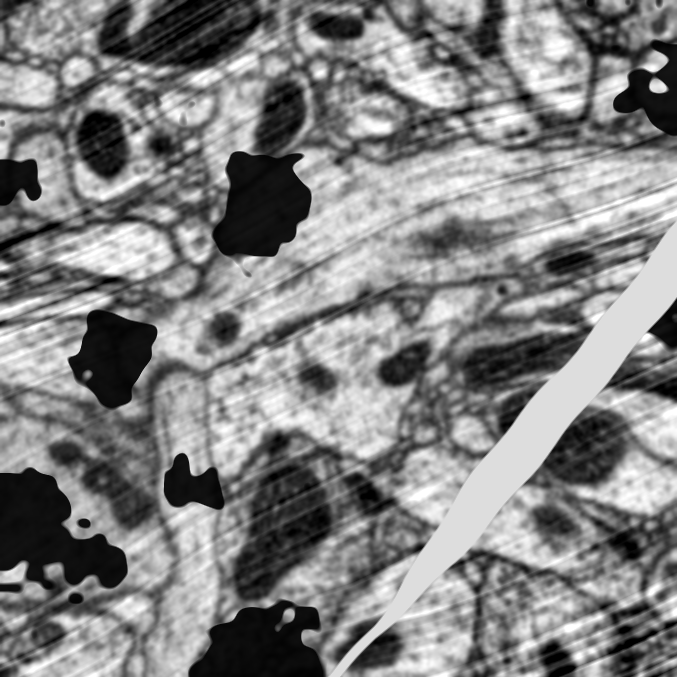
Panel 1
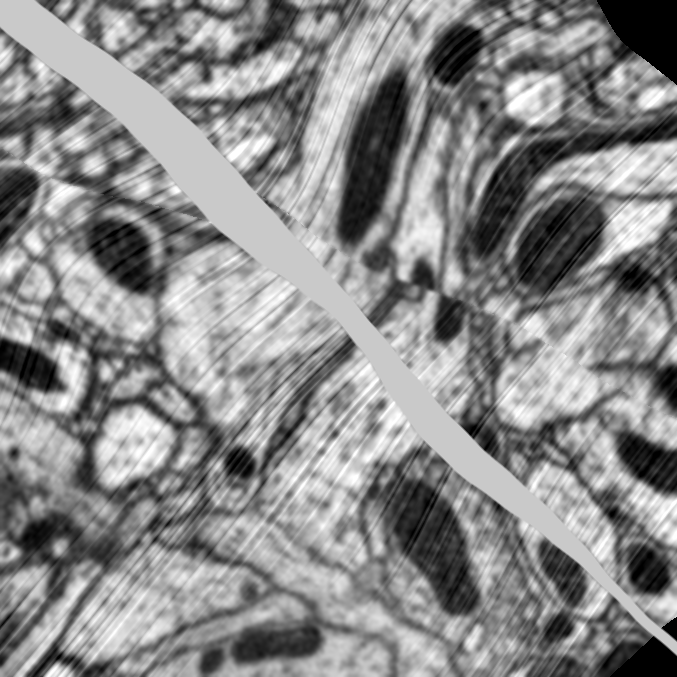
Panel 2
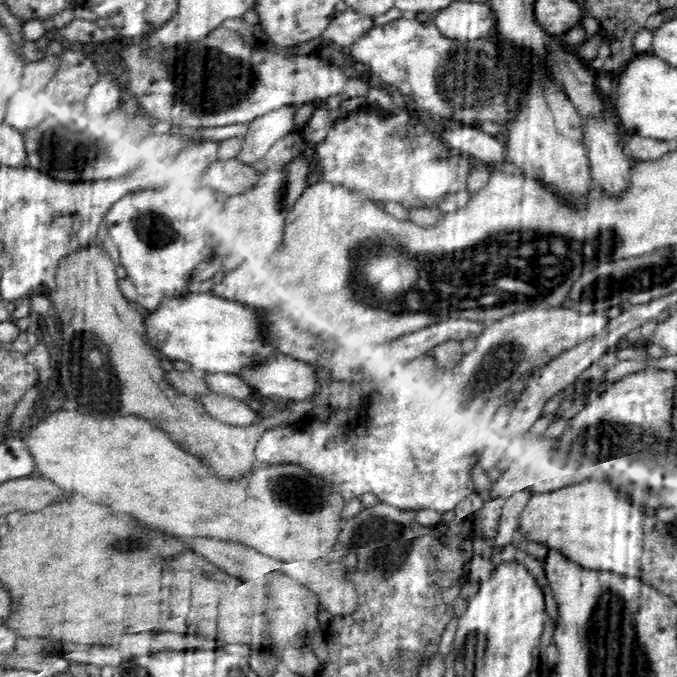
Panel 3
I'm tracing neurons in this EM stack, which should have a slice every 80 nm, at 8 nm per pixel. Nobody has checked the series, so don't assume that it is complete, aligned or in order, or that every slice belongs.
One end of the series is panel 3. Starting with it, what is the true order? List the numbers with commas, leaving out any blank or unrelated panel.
3, 2, 1

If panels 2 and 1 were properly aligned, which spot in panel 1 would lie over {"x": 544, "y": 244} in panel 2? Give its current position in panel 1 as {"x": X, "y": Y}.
{"x": 572, "y": 440}

